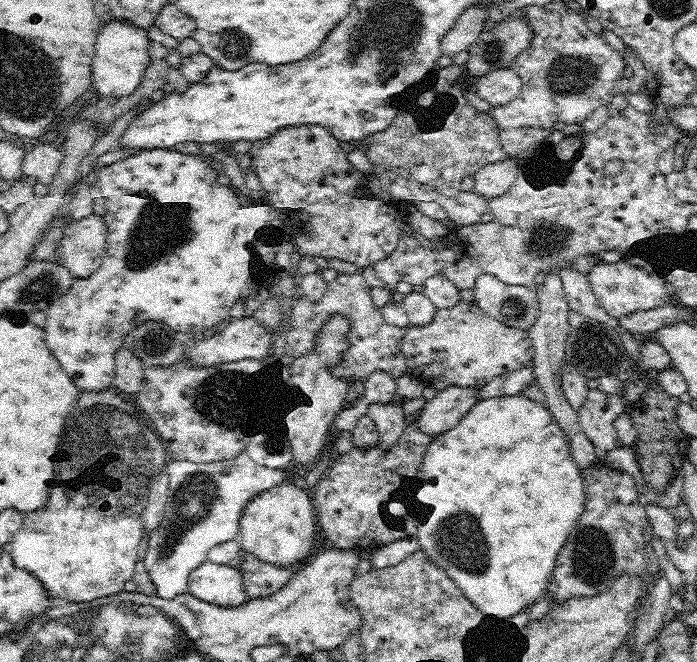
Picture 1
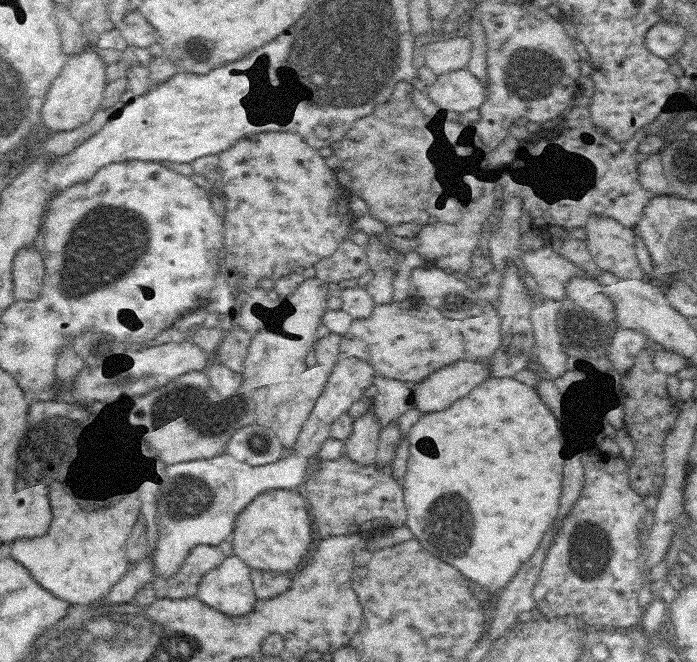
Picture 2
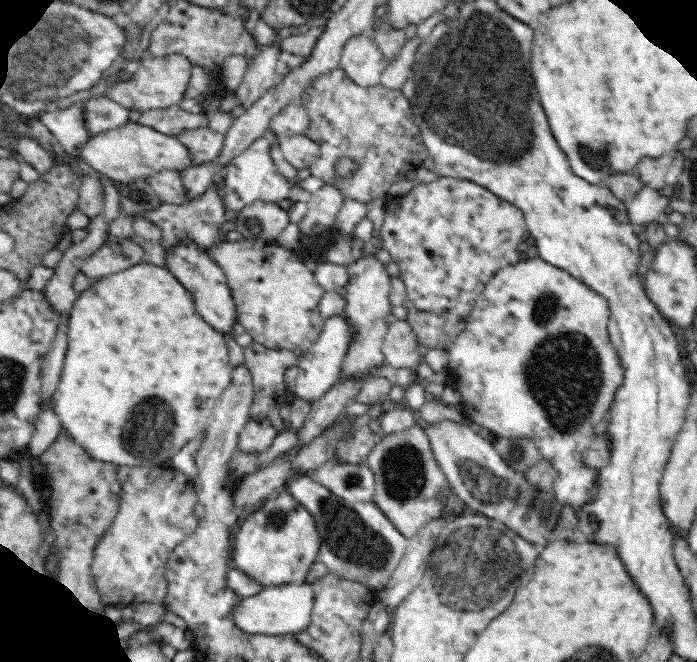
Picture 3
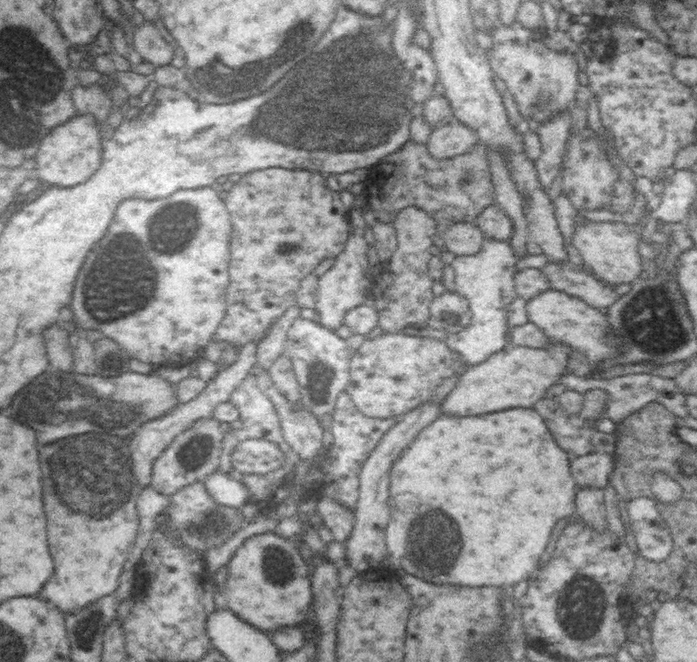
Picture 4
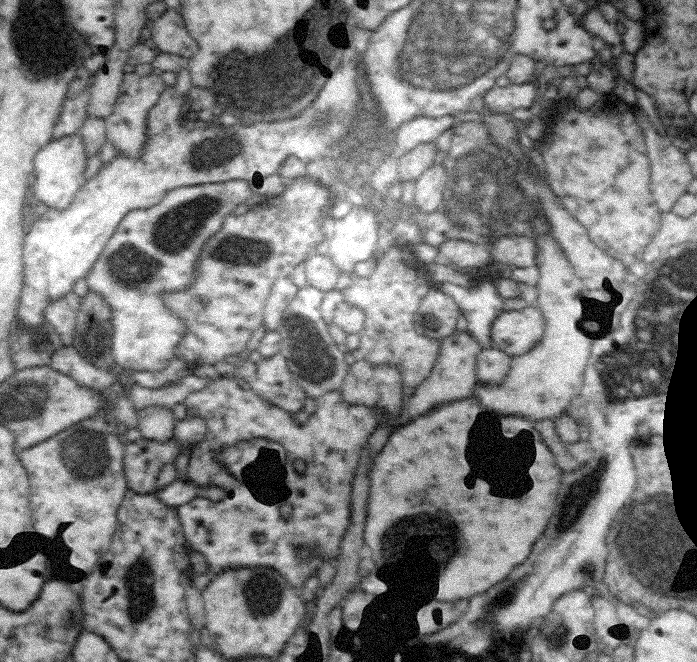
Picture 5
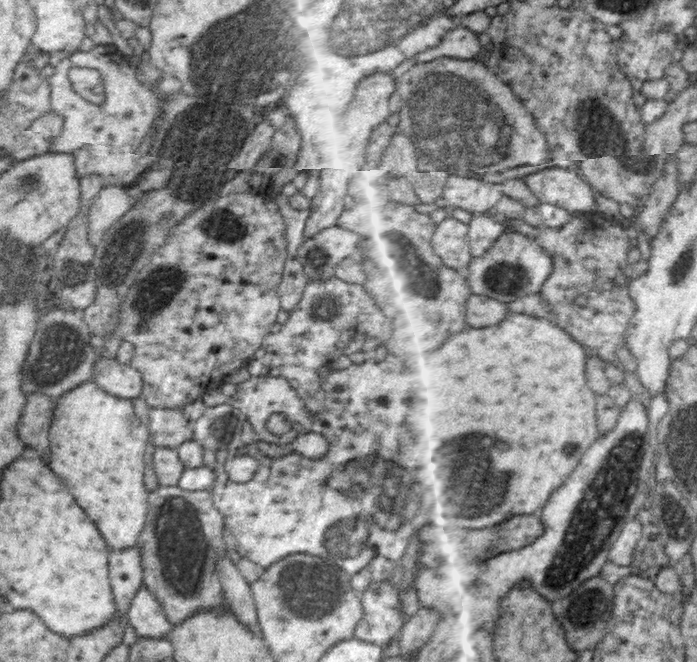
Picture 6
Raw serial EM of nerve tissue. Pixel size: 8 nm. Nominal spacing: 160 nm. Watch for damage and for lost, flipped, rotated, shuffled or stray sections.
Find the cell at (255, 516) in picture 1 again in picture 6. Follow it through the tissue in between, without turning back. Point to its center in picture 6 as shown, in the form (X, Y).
(305, 605)

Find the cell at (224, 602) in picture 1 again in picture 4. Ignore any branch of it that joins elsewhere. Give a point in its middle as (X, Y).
(250, 649)

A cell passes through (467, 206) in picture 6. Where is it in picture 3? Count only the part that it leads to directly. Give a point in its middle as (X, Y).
(300, 151)

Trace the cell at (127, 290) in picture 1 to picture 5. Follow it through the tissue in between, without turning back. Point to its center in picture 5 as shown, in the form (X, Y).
(154, 253)

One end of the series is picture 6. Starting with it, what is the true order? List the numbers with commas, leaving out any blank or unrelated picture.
6, 5, 4, 3, 2, 1

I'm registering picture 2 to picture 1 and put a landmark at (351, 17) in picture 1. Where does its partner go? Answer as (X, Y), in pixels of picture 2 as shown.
(312, 21)

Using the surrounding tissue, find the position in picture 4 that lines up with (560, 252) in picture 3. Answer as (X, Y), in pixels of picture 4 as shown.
(189, 174)

